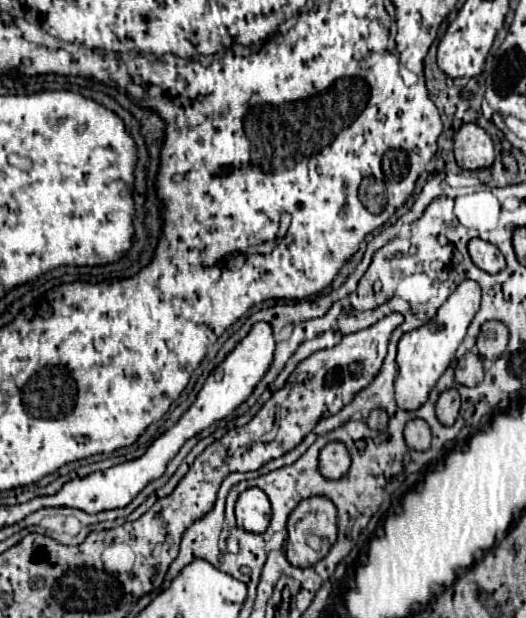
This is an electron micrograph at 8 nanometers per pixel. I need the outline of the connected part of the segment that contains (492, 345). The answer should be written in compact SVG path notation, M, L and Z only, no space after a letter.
M485 322L477 336L477 352L483 360L495 362L503 356L509 340L509 330L503 322Z

